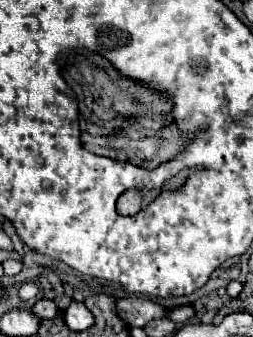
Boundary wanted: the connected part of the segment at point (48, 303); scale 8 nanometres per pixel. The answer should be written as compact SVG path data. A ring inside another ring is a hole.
M41 299L41 301L37 301L35 307L33 307L33 313L35 313L37 317L41 317L41 319L53 319L53 317L59 315L57 311L59 311L59 307L57 307L57 303L51 301L51 299Z

